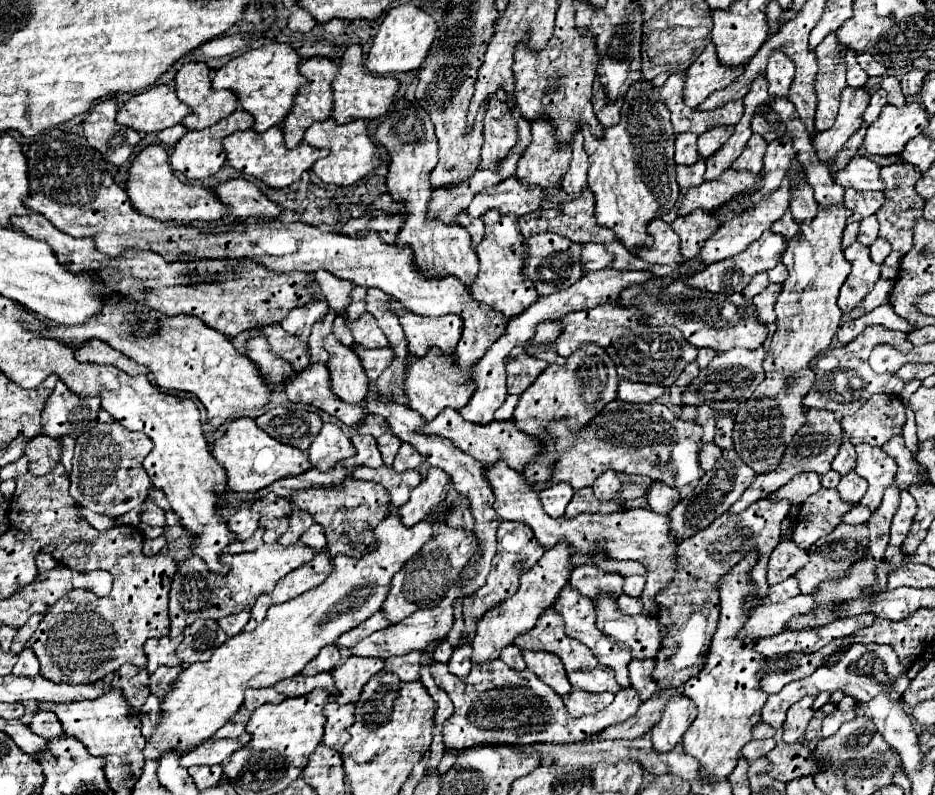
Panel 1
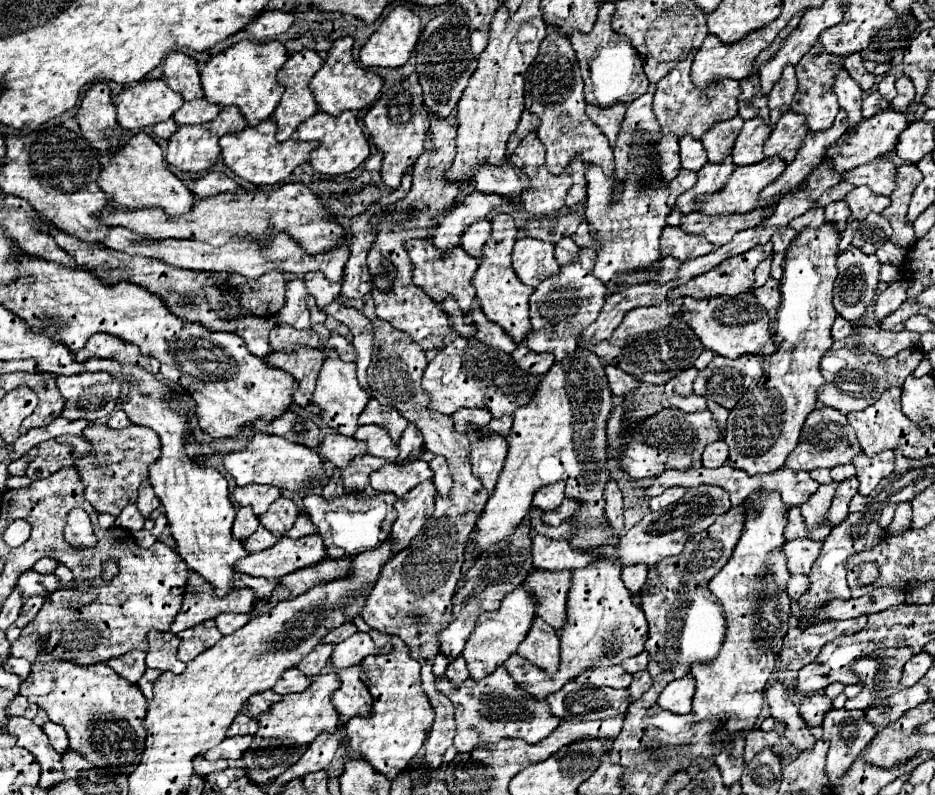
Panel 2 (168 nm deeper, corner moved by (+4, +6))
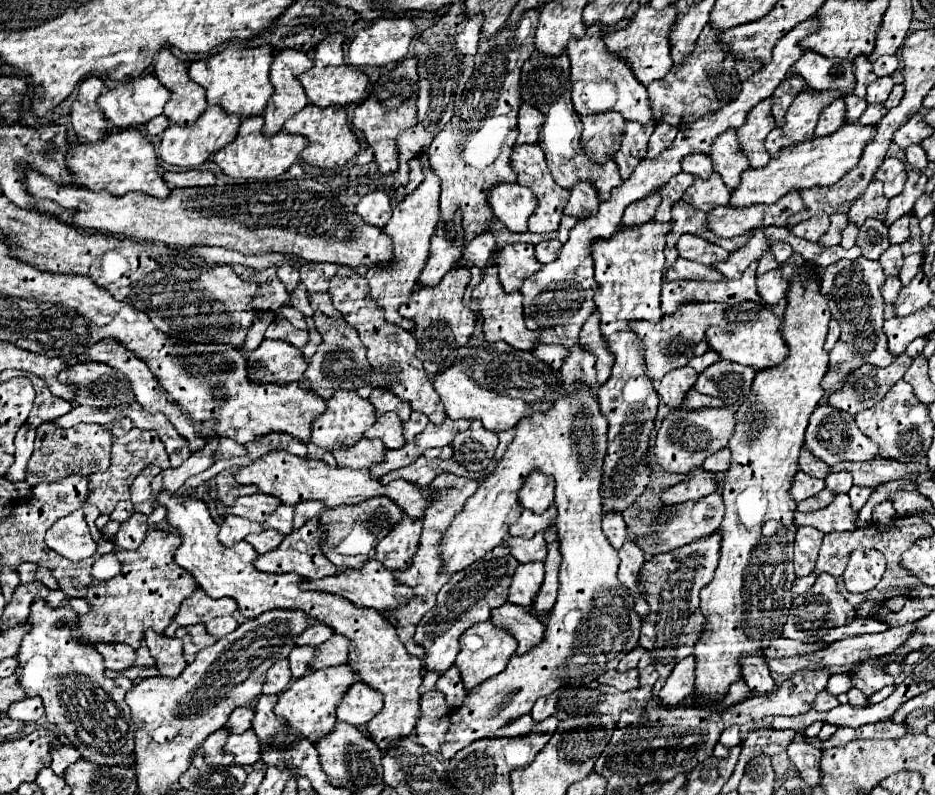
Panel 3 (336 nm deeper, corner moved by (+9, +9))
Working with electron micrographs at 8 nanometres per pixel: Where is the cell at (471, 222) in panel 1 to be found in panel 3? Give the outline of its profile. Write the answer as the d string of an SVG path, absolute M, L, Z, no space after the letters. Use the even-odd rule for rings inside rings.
M483 233L483 237L475 237L471 245L465 245L463 259L471 261L475 267L481 269L481 273L485 273L485 267L495 253L497 253L497 243L493 233Z

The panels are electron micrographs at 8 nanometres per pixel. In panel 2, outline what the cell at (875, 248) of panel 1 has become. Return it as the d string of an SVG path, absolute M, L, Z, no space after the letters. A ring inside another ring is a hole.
M886 242L882 244L878 250L876 250L876 256L880 262L890 262L890 264L896 264L900 266L904 262L904 256L906 256L906 250L892 244L892 242Z

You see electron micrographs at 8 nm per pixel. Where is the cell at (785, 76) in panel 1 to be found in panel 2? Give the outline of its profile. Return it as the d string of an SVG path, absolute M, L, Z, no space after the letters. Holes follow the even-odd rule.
M786 66L784 72L782 72L782 76L780 76L780 80L774 84L774 88L768 94L768 108L770 108L772 124L784 112L790 110L790 102L792 102L792 96L796 92L796 86L798 86L798 80L796 80L794 66Z

